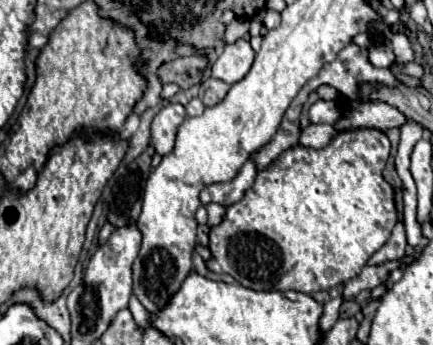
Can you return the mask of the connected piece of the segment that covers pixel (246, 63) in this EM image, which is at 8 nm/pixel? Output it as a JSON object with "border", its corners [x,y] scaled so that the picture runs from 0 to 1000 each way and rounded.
{"border":[[[552,113],[533,130],[520,130],[520,148],[501,165],[501,177],[487,194],[487,217],[520,235],[520,241],[547,241],[570,217],[589,171],[589,154],[575,130],[575,119]]]}

